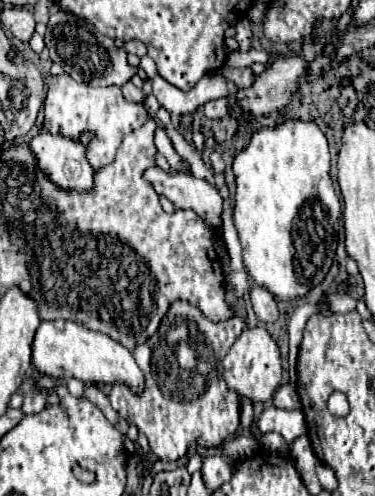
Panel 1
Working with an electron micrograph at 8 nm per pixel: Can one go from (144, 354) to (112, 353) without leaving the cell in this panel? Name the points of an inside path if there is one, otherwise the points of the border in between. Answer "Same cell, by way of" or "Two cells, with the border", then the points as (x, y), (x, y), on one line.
Two cells, with the border (108, 387), (116, 383), (125, 383), (138, 394), (140, 394), (143, 391), (144, 376), (139, 366), (137, 366), (136, 360), (133, 358), (132, 351)

